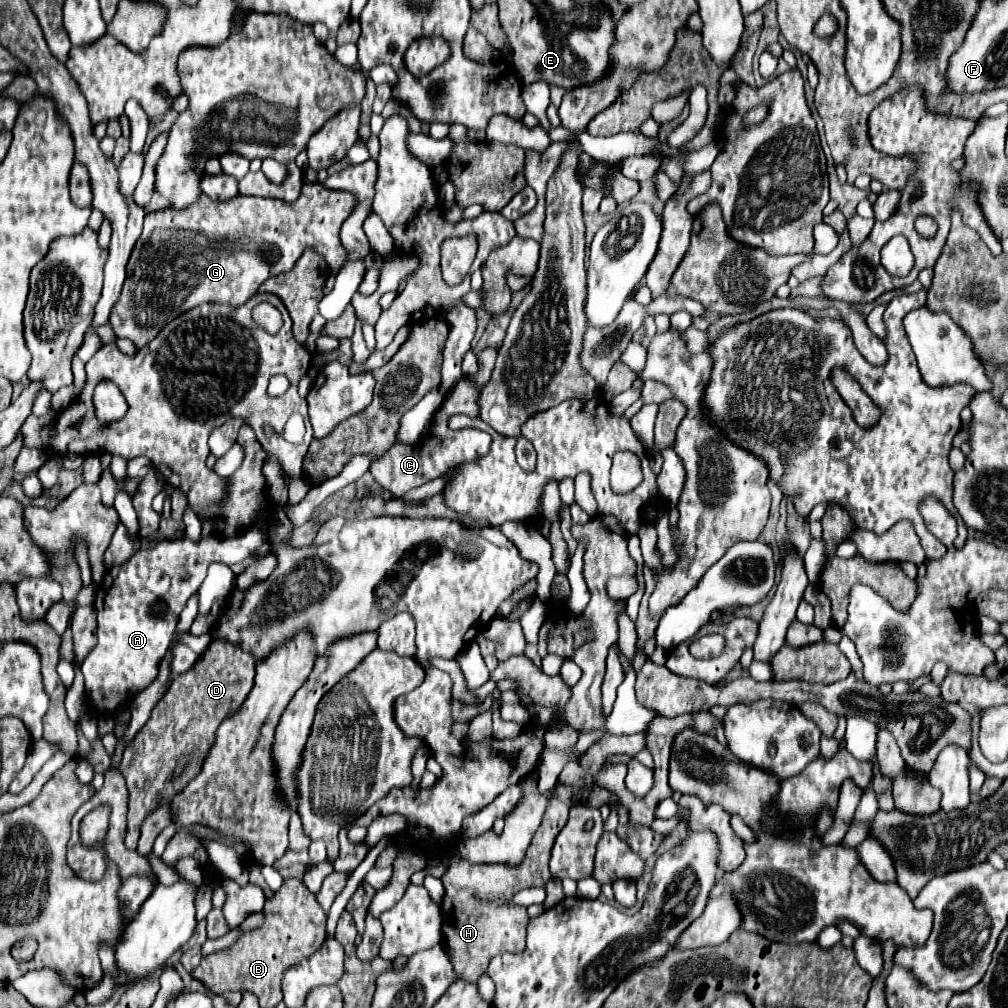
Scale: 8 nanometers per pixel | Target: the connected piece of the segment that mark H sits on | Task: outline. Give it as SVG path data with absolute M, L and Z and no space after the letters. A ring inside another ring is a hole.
M550 801L550 809L546 809L542 823L538 831L532 837L532 843L526 851L524 861L518 867L508 865L474 865L468 861L454 861L448 871L442 877L446 895L440 905L442 917L444 917L444 939L452 953L452 965L458 975L458 979L476 983L480 975L486 973L488 963L498 953L520 953L524 949L526 941L526 925L528 925L528 913L526 907L512 907L508 901L514 893L526 889L526 887L540 887L546 885L550 879L548 861L550 861L550 849L554 845L556 835L568 821L568 805L562 801ZM504 895L504 903L496 905L494 901Z

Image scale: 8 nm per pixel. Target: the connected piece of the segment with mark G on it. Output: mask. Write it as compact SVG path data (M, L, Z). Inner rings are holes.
M320 183L306 185L300 191L300 197L294 203L278 201L278 199L264 199L264 197L234 197L228 201L212 201L210 197L202 195L194 205L186 209L164 209L154 211L144 217L144 231L138 239L132 257L126 269L126 281L120 293L120 299L114 303L110 311L110 325L118 339L130 339L136 349L148 345L160 329L170 323L170 297L174 297L174 305L178 309L192 309L196 305L206 303L226 303L238 307L246 303L258 287L278 275L292 269L298 257L306 247L318 251L330 269L336 273L344 261L344 249L340 245L340 228L348 215L358 205L352 193L344 191L330 191L324 189Z

